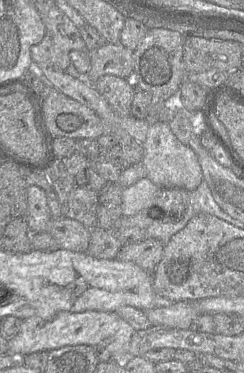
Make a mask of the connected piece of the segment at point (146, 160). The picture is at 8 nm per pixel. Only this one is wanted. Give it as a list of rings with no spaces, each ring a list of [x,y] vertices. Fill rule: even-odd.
[[[151,122],[142,145],[143,157],[141,162],[146,170],[146,177],[159,188],[183,188],[192,191],[203,181],[202,170],[196,153],[188,145],[177,139],[167,122]]]

